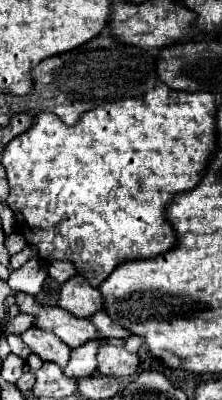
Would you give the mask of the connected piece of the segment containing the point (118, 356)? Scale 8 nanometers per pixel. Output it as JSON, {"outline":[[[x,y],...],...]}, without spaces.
{"outline":[[[101,346],[97,360],[99,360],[99,372],[115,378],[133,376],[141,366],[141,358],[121,346]]]}

